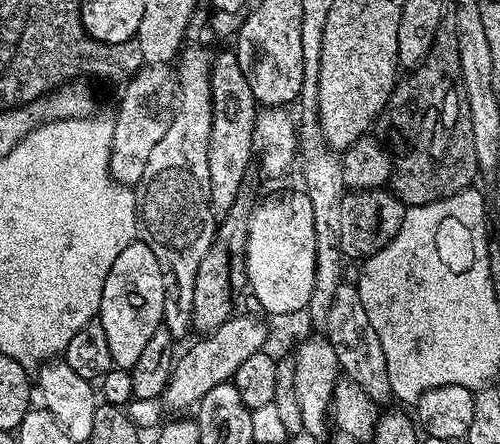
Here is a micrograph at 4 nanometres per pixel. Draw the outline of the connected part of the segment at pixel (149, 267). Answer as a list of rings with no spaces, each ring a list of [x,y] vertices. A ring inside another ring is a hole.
[[[138,238],[127,246],[127,250],[120,252],[119,258],[115,258],[107,274],[107,282],[103,282],[99,319],[107,333],[107,347],[111,350],[116,367],[131,369],[135,366],[151,334],[162,327],[162,318],[163,274],[151,246],[147,246],[144,239]]]

